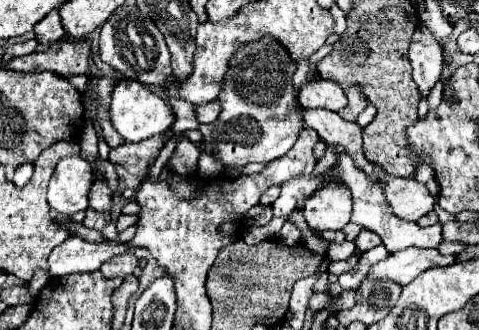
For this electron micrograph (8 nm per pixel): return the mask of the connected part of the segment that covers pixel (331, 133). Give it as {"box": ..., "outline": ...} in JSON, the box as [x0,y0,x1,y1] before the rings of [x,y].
{"box":[304,110,379,177],"outline":[[[306,110],[304,112],[304,128],[312,128],[326,144],[344,146],[344,152],[352,156],[354,166],[365,172],[368,177],[376,177],[379,166],[373,165],[364,158],[362,152],[362,130],[358,124],[348,124],[340,118],[340,114],[330,110]]]}

